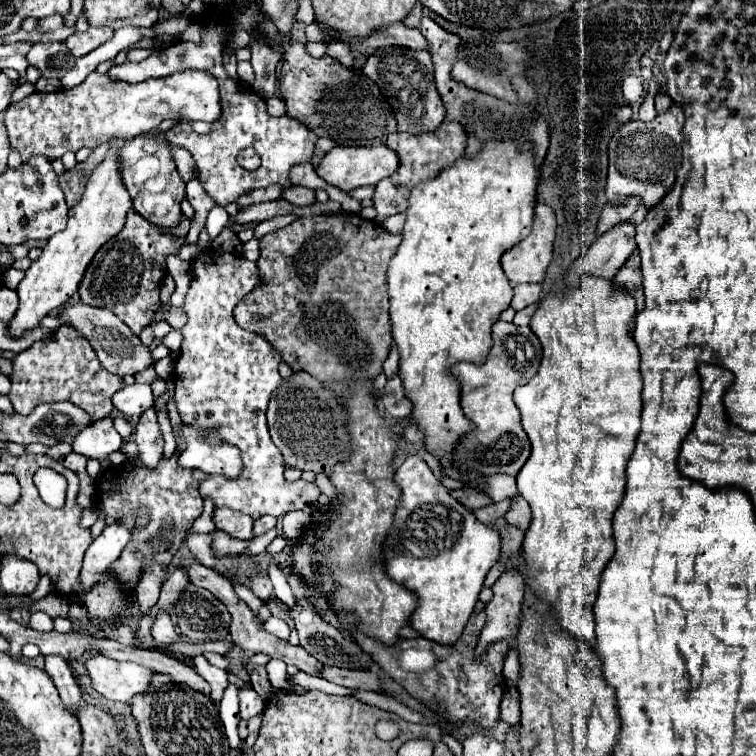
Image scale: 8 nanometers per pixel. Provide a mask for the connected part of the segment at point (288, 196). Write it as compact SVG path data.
M289 187L287 191L283 191L283 199L293 203L293 205L313 205L313 203L317 203L315 191L307 189L307 187Z

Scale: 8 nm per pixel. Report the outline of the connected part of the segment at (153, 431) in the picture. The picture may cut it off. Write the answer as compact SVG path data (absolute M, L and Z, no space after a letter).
M147 409L139 425L135 427L135 443L139 445L139 461L143 461L147 467L155 467L159 459L163 457L163 435L157 425L155 409Z

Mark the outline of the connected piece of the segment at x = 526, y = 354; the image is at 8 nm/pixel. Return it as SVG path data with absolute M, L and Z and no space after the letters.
M497 321L493 325L493 349L487 361L483 365L457 363L453 367L453 373L459 377L463 387L463 413L477 425L477 429L467 433L455 449L455 463L459 469L477 471L485 477L495 473L519 473L531 453L531 443L521 427L521 417L517 413L517 405L513 403L513 391L537 373L539 363L541 343L531 327L517 327L513 323Z

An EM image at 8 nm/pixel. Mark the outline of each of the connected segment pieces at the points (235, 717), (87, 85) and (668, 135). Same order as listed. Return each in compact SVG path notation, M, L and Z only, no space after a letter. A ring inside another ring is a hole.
M235 685L227 687L225 697L219 705L219 713L221 713L221 721L225 725L225 733L227 733L231 749L239 749L241 747L241 737L237 733L237 727L239 727L239 699L237 699L237 687Z
M181 71L163 79L147 79L137 85L129 85L123 81L109 79L109 75L91 73L79 87L73 89L59 89L53 93L33 93L25 97L19 103L13 103L5 111L5 127L9 131L11 147L19 151L23 163L29 161L33 155L43 155L49 161L61 159L67 151L79 151L81 147L95 149L101 143L107 143L109 139L133 139L141 133L147 133L151 129L157 129L161 121L165 119L187 119L187 121L205 121L213 123L221 115L221 103L219 103L219 85L217 81L205 73L205 71Z
M673 103L667 113L657 115L653 121L629 121L609 141L609 177L607 199L619 205L625 197L643 199L645 207L655 207L667 191L671 191L677 169L681 167L681 143L683 143L683 105Z

